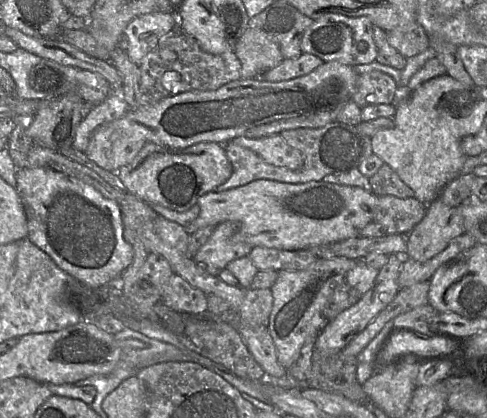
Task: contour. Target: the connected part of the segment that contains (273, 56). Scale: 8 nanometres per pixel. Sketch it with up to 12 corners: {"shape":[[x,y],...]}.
{"shape":[[248,26],[234,51],[242,79],[259,78],[284,59],[264,31]]}

